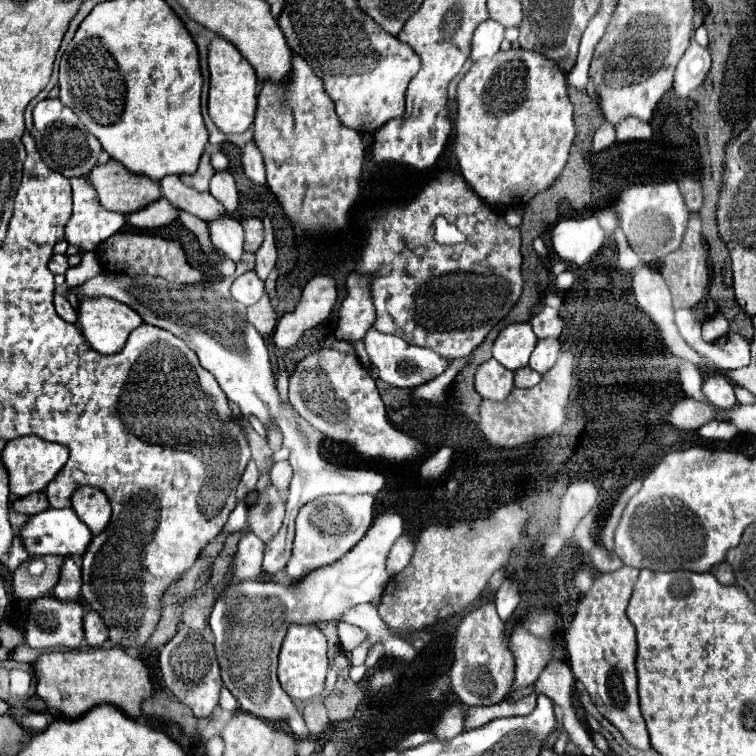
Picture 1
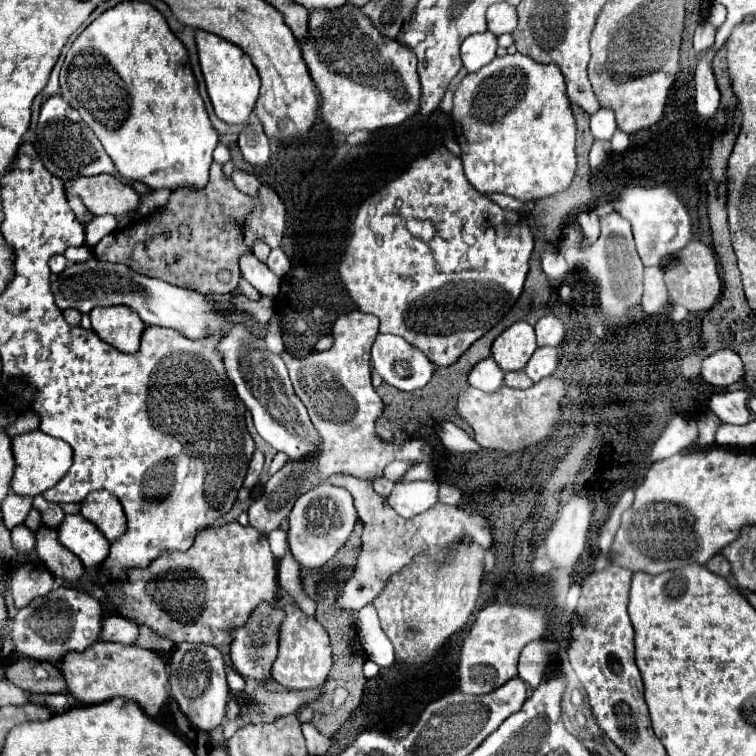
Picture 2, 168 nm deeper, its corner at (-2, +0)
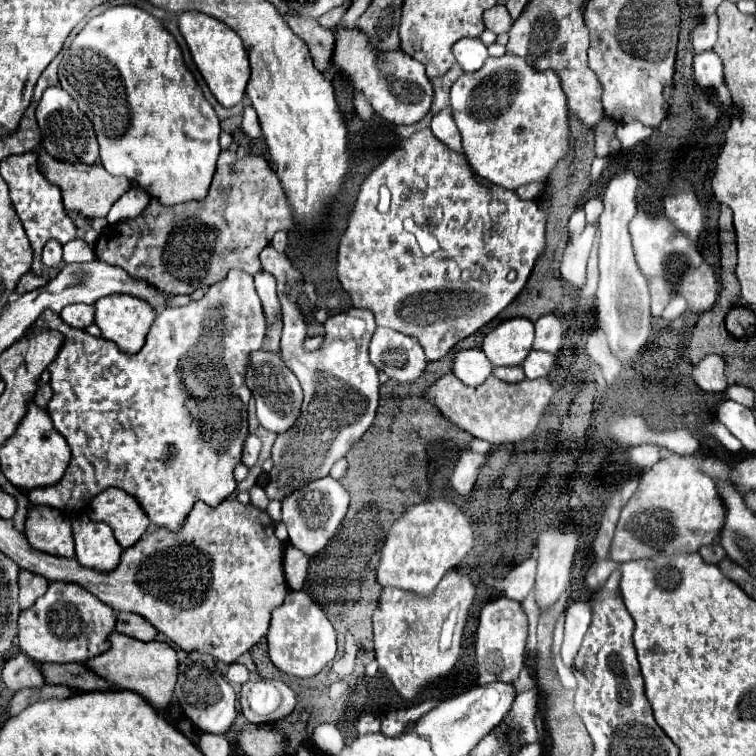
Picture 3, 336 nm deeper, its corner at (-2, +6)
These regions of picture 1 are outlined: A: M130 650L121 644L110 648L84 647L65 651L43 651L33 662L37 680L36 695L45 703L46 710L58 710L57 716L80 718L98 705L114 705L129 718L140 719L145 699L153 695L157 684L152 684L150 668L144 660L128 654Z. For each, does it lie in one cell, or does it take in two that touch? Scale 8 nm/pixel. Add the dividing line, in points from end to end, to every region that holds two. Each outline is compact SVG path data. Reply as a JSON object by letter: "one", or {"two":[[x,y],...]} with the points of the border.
{"A":"one"}

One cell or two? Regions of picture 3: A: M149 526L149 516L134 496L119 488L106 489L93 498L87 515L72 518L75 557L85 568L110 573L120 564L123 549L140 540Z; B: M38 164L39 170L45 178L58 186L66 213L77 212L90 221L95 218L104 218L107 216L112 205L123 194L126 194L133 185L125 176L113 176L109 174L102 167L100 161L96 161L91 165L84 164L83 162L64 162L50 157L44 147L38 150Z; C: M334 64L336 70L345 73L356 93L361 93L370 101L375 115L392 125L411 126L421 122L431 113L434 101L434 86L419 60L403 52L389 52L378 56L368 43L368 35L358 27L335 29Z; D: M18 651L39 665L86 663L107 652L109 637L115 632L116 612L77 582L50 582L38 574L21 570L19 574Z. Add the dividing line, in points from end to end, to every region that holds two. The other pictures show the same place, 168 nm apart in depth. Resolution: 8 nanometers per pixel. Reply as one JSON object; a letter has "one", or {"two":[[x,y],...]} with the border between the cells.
{"A":{"two":[[86,515],[94,521],[103,521],[112,530],[115,540],[122,549]]},"B":"one","C":"one","D":{"two":[[50,582],[46,590],[30,607],[21,610]]}}

